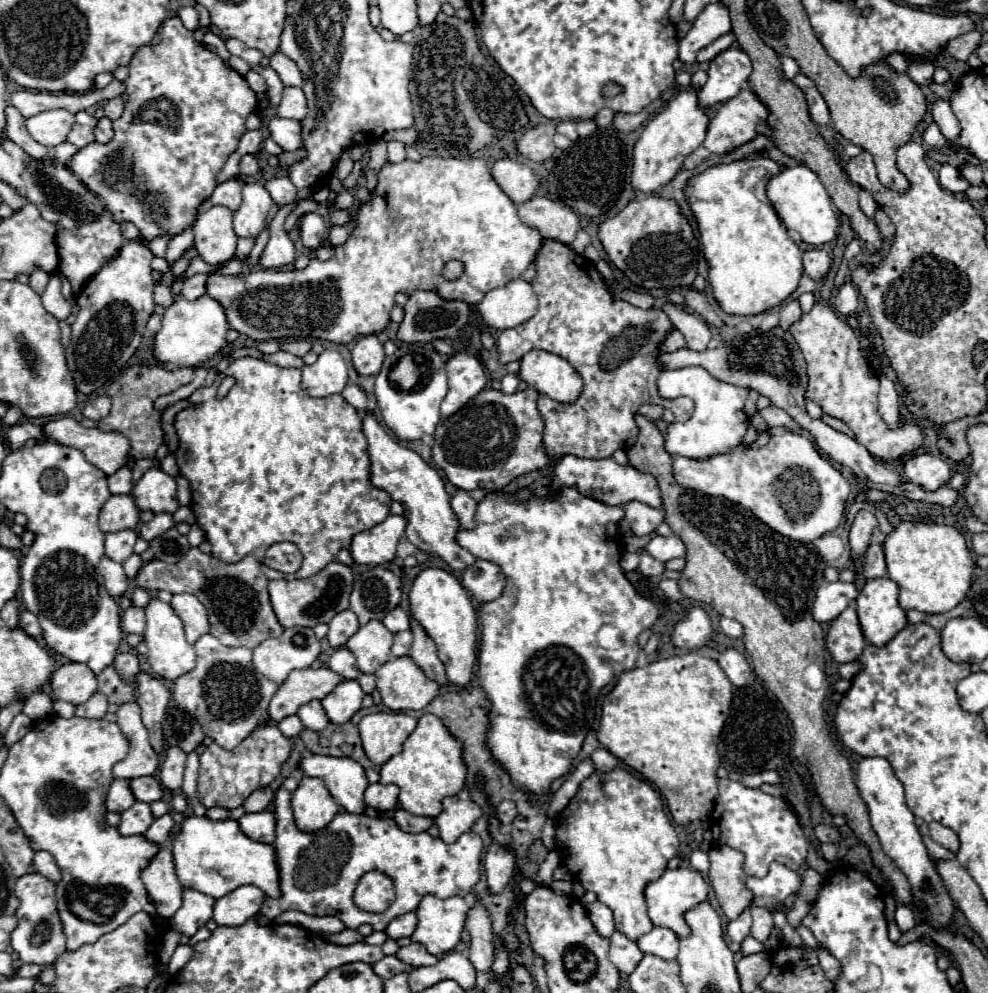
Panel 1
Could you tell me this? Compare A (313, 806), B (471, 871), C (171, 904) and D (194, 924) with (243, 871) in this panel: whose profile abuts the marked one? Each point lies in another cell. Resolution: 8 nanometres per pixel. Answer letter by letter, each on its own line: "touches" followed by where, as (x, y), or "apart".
A: apart
B: touches (279, 875)
C: touches (174, 866)
D: touches (201, 892)

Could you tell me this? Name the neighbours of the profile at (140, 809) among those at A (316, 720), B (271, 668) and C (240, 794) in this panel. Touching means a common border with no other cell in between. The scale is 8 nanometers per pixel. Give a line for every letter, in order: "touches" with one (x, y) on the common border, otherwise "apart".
A: apart
B: apart
C: apart

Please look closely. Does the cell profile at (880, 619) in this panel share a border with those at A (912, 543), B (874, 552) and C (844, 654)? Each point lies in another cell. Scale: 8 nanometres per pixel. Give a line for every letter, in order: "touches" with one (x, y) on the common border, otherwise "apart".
A: touches (898, 592)
B: touches (877, 577)
C: touches (859, 622)

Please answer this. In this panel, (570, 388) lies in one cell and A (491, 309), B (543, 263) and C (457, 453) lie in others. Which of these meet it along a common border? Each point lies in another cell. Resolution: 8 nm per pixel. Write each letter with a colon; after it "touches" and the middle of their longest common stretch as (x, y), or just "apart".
A: apart
B: touches (570, 364)
C: touches (534, 389)

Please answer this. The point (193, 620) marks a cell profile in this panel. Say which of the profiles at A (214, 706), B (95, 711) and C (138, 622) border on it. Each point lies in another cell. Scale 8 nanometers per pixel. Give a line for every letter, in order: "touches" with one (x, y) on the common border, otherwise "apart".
A: touches (200, 637)
B: apart
C: apart

